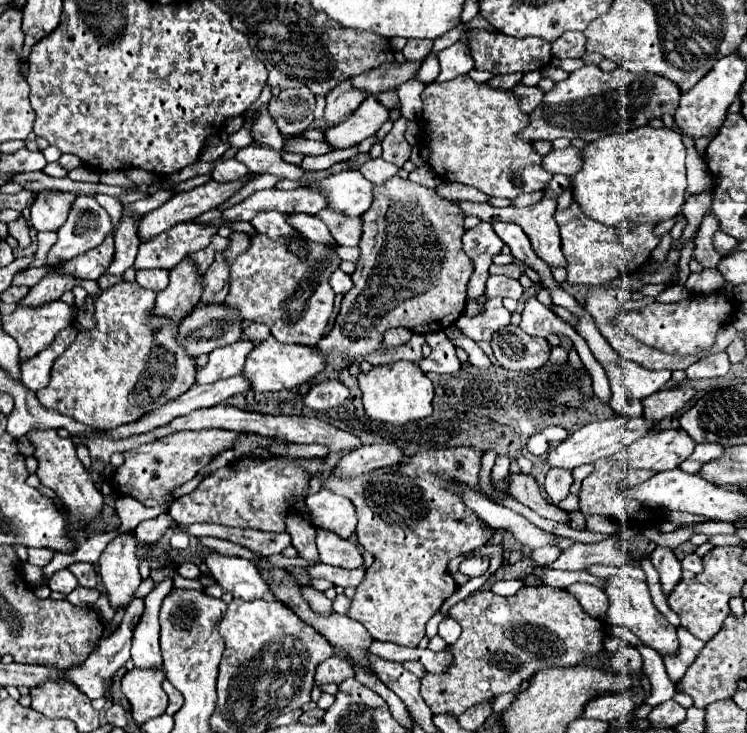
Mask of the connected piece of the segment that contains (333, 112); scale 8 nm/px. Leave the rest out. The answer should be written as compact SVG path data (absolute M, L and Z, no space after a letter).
M346 80L346 84L338 84L332 92L326 94L326 112L324 112L324 120L328 126L336 126L338 122L342 122L344 118L350 116L350 112L360 106L360 102L366 98L366 92L356 92L350 84L350 80Z

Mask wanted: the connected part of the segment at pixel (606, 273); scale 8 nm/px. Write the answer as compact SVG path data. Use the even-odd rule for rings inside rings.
M572 204L564 212L556 212L554 218L560 226L568 284L600 286L628 272L636 272L650 258L650 252L658 246L658 238L652 234L654 228L632 228L632 232L628 232L628 228L608 228L604 224L588 220L588 216L584 216L580 208L576 208L576 204Z

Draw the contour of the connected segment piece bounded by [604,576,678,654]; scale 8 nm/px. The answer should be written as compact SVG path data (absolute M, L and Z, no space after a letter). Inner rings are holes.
M610 576L604 580L604 592L608 596L608 620L614 626L624 626L632 634L636 634L646 646L654 648L660 654L672 654L678 650L678 638L676 638L676 628L658 612L658 608L652 604L650 592L646 582L642 580L632 580L622 578L622 576Z

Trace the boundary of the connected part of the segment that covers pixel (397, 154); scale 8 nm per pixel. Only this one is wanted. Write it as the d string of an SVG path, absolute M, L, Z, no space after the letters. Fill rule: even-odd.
M400 116L396 122L394 122L394 128L388 132L388 136L382 140L382 158L388 160L388 162L394 162L398 166L404 166L404 162L408 160L410 156L410 144L406 142L404 138L404 132L408 128L408 118Z

